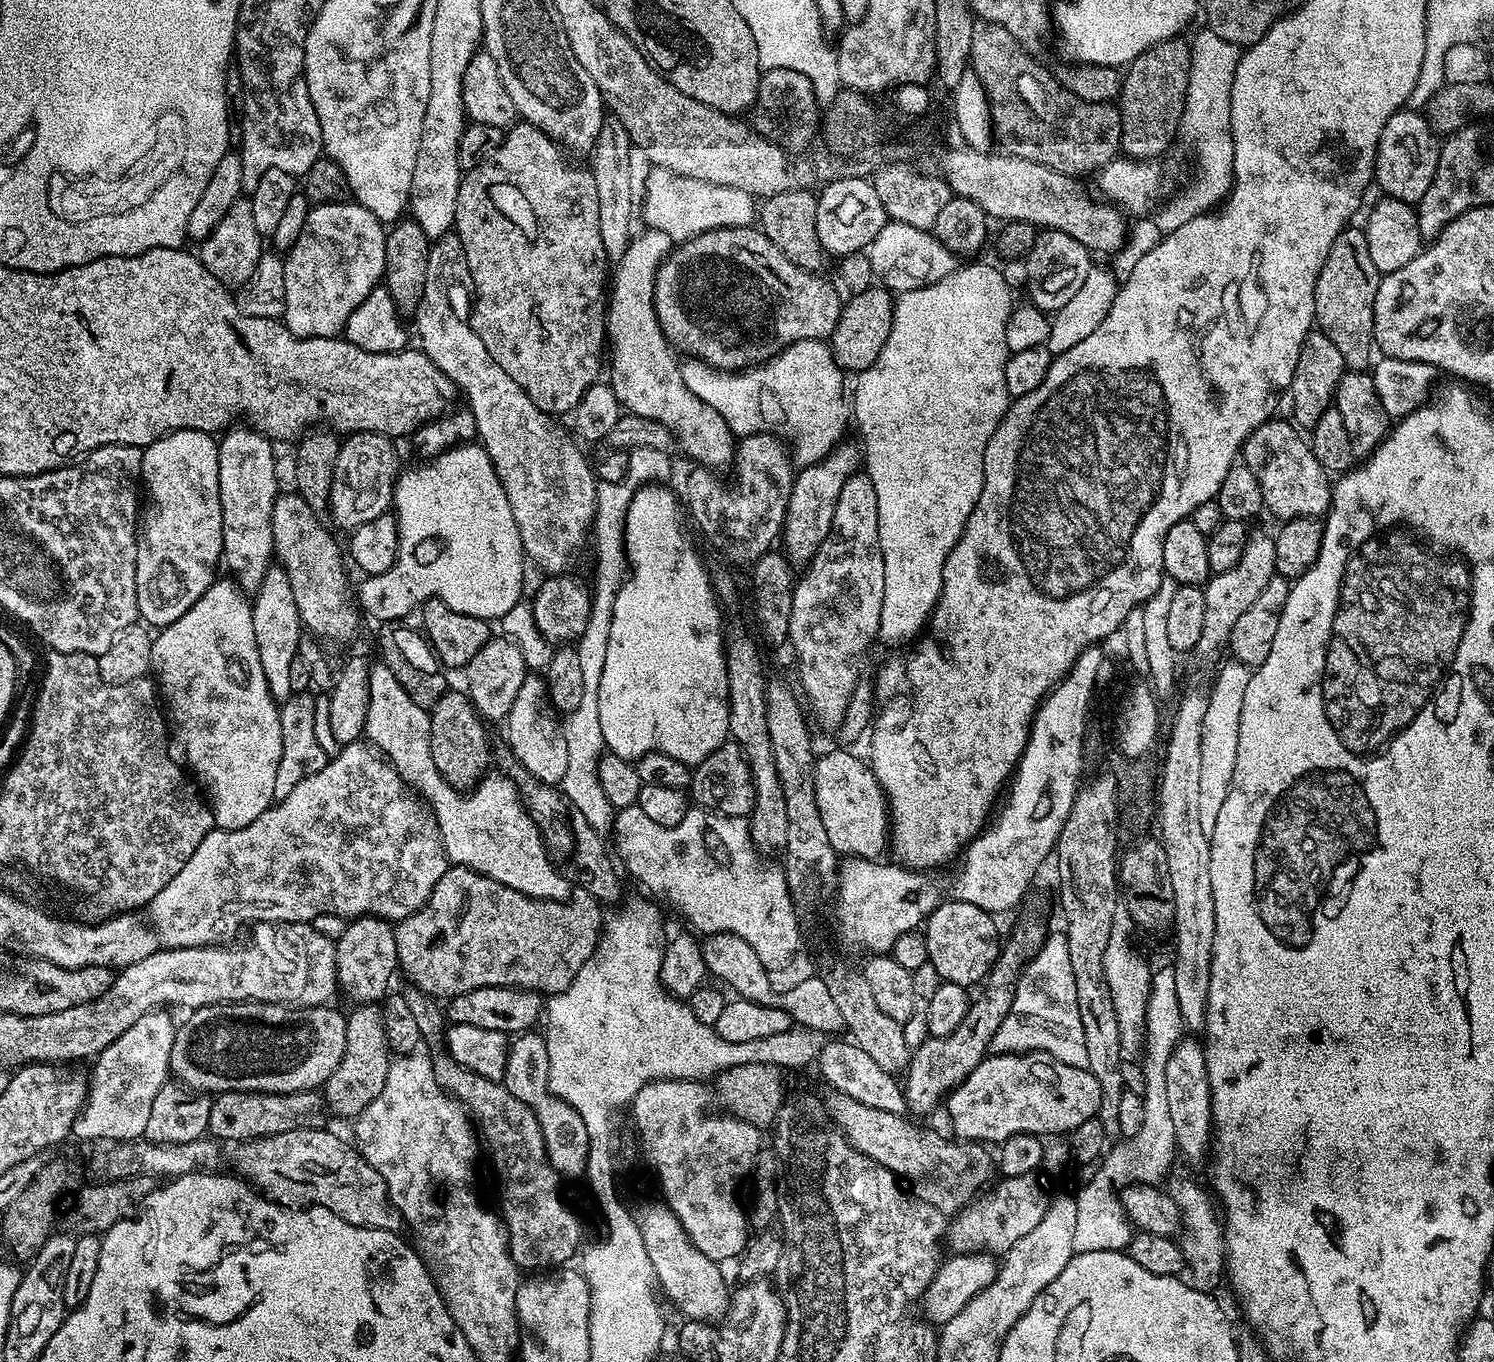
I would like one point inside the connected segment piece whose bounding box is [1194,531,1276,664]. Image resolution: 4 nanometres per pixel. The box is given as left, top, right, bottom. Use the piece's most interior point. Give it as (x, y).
(1228, 594)

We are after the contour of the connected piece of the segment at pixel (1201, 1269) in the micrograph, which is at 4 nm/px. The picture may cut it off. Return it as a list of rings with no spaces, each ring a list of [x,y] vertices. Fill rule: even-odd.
[[[1173,1173],[1166,1182],[1166,1191],[1173,1198],[1175,1205],[1181,1210],[1181,1231],[1178,1240],[1180,1250],[1183,1253],[1185,1267],[1192,1272],[1191,1283],[1197,1291],[1209,1291],[1216,1279],[1221,1279],[1226,1264],[1224,1251],[1223,1229],[1217,1213],[1210,1204],[1209,1193],[1198,1186],[1197,1182]],[[1208,1196],[1209,1198],[1208,1198]]]

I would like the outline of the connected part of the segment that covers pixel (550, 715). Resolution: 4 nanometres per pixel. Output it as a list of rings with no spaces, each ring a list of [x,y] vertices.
[[[536,672],[524,676],[521,689],[511,703],[504,721],[506,738],[512,756],[536,781],[551,786],[559,785],[567,769],[567,745],[563,723],[549,698],[547,679]]]

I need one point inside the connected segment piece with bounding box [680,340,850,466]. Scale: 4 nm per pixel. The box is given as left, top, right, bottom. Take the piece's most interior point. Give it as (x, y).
(798, 395)

